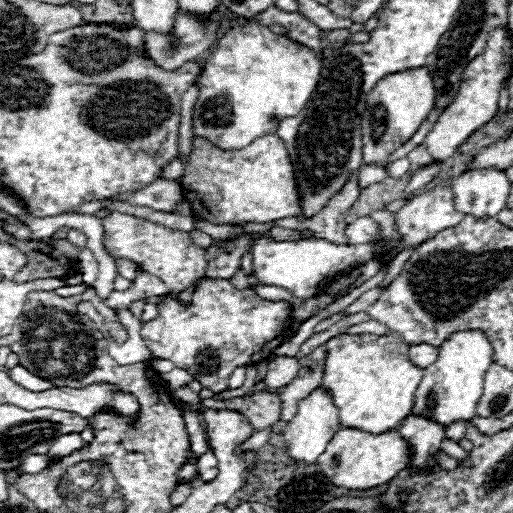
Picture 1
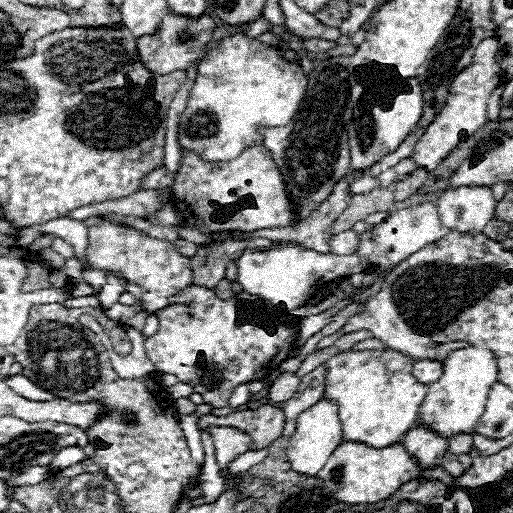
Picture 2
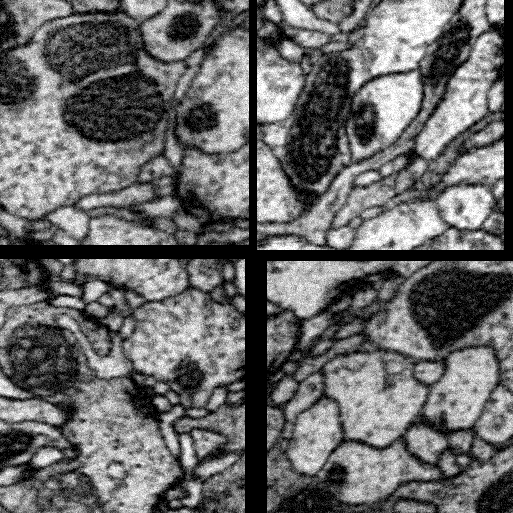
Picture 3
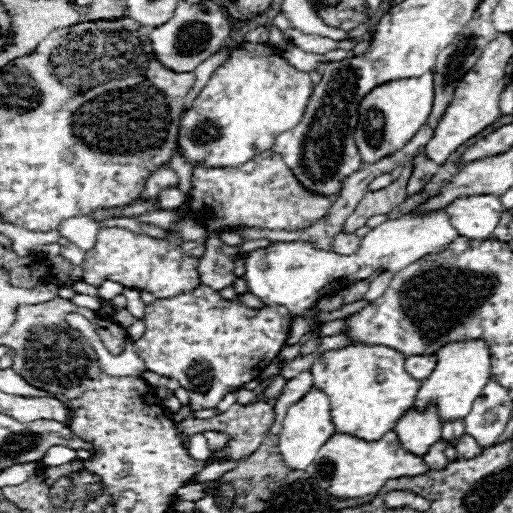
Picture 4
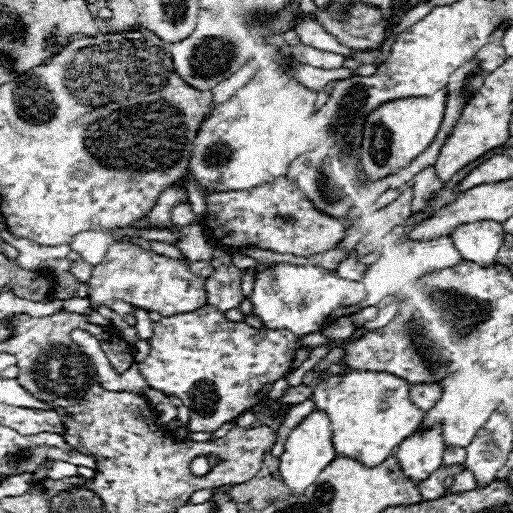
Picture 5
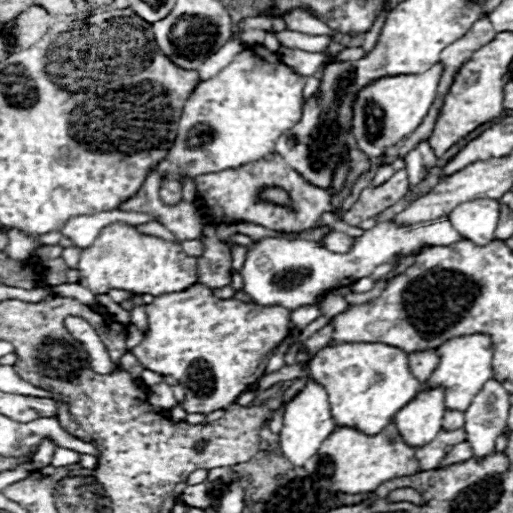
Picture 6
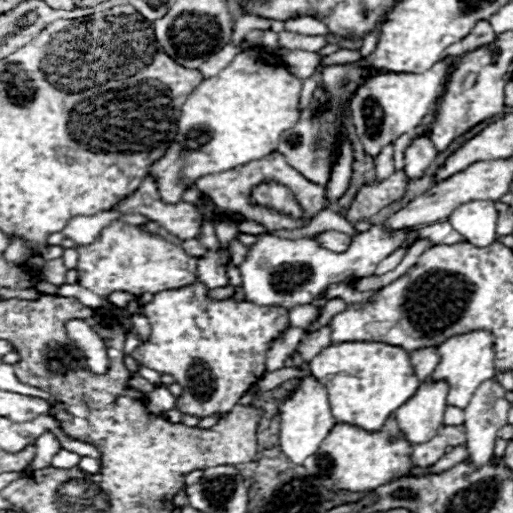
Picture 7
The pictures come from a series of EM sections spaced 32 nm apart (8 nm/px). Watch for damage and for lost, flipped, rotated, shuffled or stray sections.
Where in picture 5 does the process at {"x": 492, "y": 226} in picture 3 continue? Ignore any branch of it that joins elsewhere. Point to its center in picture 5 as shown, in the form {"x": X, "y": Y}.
{"x": 509, "y": 254}

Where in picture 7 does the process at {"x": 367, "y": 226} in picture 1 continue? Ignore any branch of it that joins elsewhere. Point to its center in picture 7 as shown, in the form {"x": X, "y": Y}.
{"x": 339, "y": 242}

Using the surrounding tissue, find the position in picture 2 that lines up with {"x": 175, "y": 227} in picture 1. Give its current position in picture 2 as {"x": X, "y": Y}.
{"x": 161, "y": 236}

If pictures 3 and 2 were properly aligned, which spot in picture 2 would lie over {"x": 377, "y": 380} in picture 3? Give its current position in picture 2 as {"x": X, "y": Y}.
{"x": 377, "y": 378}

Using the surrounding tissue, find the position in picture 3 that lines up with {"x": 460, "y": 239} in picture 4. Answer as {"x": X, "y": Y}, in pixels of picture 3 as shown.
{"x": 450, "y": 232}

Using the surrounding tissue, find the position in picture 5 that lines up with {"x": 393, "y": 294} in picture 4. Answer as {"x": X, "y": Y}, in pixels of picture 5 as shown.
{"x": 400, "y": 323}

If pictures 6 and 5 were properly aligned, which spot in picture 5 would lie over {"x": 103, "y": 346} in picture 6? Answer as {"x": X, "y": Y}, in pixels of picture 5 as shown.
{"x": 108, "y": 362}

